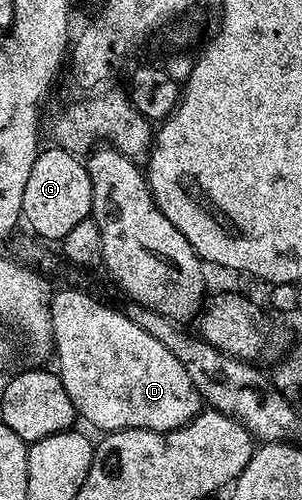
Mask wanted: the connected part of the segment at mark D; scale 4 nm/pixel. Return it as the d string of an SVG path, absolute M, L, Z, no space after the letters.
M57 289L51 303L51 327L53 328L53 348L57 366L55 372L60 377L71 403L82 418L86 417L100 431L115 429L150 429L156 433L166 433L172 429L182 429L202 412L203 402L191 375L155 339L147 335L143 327L131 323L131 319L120 308L108 309L101 301L96 301L89 293L81 289Z

